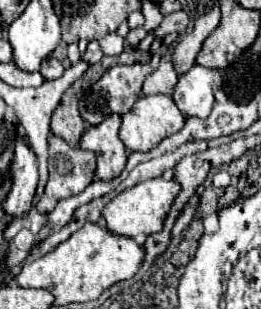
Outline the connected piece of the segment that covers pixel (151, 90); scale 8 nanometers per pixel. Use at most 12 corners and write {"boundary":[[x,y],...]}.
{"boundary":[[168,51],[143,84],[143,94],[171,94],[177,84]]}

